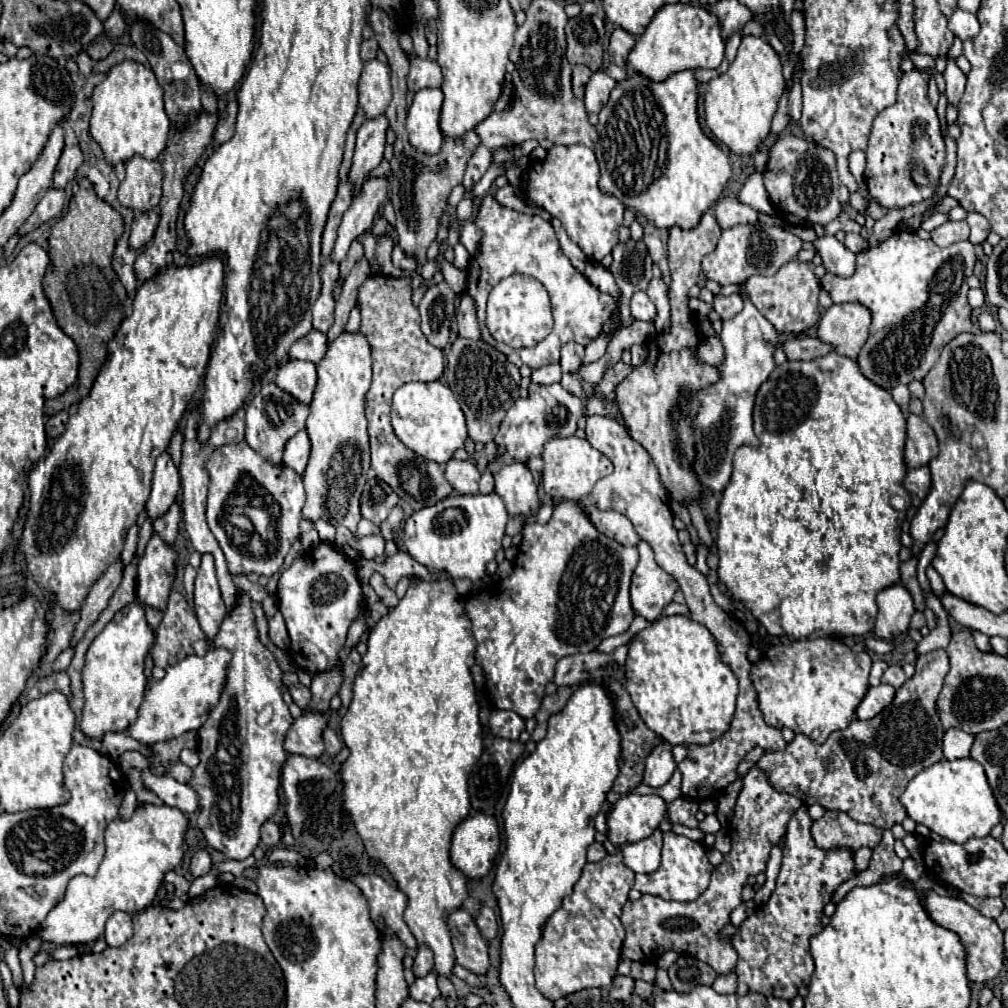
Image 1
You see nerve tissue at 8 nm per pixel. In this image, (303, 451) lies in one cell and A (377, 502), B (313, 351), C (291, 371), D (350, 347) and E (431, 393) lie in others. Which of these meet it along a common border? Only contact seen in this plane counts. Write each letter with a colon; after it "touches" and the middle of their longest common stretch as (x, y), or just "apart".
A: apart
B: apart
C: apart
D: touches (310, 450)
E: apart

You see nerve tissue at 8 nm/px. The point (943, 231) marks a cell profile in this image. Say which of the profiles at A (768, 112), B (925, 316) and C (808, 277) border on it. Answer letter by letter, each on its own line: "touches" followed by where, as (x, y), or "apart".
A: apart
B: touches (949, 245)
C: apart

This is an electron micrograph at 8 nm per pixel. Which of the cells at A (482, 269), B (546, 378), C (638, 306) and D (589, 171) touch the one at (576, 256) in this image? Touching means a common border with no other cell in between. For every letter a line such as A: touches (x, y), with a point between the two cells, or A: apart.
A: touches (562, 250)
B: apart
C: apart
D: touches (571, 238)

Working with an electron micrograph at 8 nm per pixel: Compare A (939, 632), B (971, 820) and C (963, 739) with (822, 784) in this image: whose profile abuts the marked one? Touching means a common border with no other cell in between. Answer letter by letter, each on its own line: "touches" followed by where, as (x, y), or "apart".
A: touches (931, 650)
B: touches (909, 781)
C: touches (941, 744)

